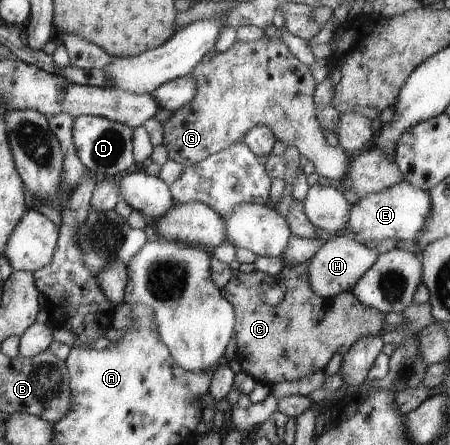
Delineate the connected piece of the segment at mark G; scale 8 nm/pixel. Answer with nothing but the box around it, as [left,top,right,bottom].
[162,36,351,180]

